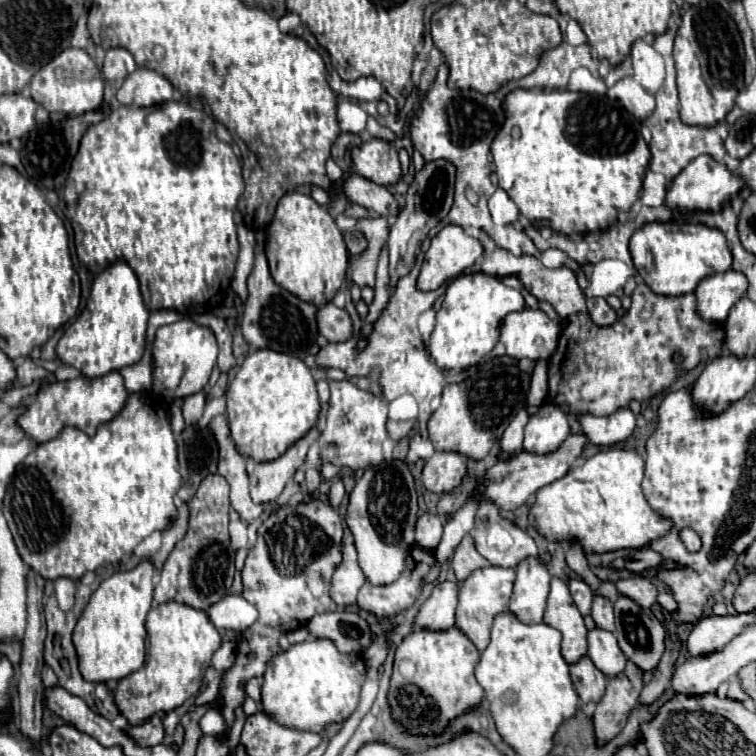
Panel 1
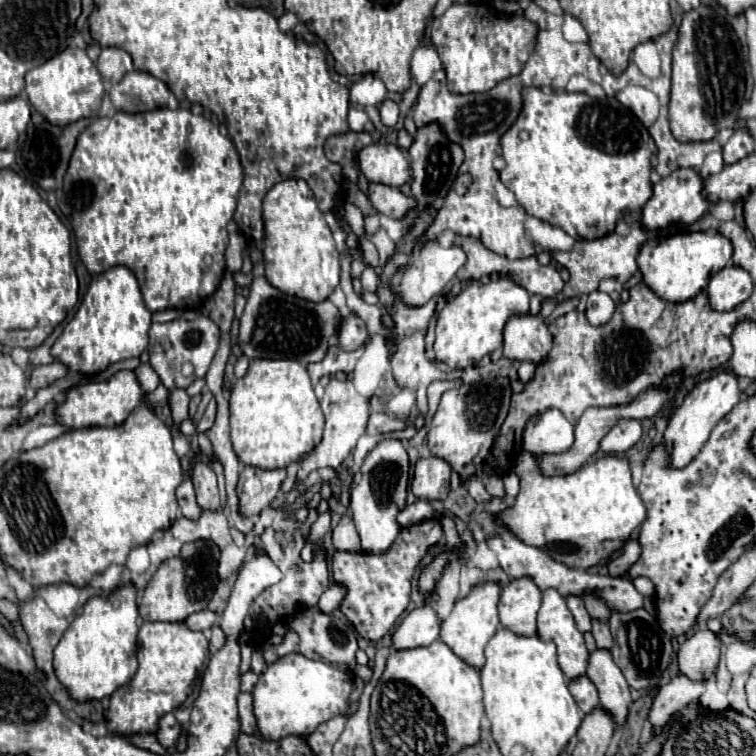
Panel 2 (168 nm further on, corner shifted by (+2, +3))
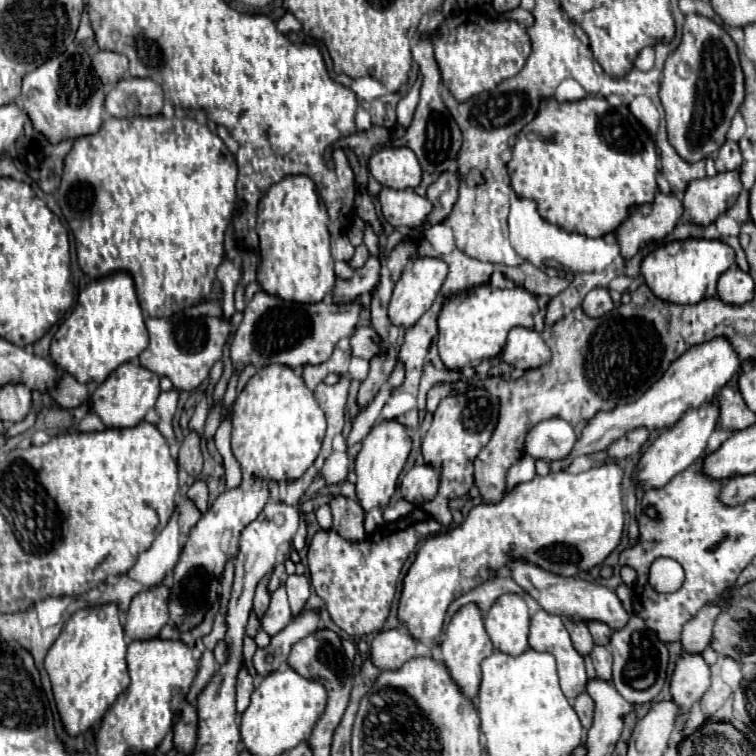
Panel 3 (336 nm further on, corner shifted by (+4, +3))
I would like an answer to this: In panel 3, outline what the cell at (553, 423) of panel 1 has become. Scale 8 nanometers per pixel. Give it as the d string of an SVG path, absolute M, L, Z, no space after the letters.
M549 418L533 426L525 440L525 452L535 460L545 460L547 464L555 460L565 460L577 442L575 430L563 418Z

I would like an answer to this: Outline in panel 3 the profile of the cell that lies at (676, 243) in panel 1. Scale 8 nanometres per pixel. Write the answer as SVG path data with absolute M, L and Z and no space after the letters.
M677 240L647 254L641 262L641 274L657 298L675 304L695 304L717 294L717 278L735 262L731 246L719 240Z

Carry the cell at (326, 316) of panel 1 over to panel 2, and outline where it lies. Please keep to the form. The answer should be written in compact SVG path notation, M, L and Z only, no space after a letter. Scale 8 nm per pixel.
M347 314L341 318L341 326L337 328L337 340L343 350L357 350L365 342L365 338L367 330L361 318L357 318L355 314Z

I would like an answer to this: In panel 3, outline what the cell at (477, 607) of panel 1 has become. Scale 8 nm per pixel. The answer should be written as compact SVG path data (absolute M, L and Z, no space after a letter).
M475 604L463 606L451 618L445 638L441 642L441 652L443 652L443 660L445 660L445 666L451 674L451 678L455 678L455 684L463 690L463 694L467 694L467 698L475 700L479 682L481 682L481 662L483 662L483 658L493 654L493 644L483 626L483 614Z

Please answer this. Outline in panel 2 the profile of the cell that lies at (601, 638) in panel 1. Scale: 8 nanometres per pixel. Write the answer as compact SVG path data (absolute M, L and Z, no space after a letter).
M597 648L589 656L587 676L595 682L601 698L601 706L615 718L617 724L623 724L631 704L631 688L621 674L621 668L613 662L609 650Z

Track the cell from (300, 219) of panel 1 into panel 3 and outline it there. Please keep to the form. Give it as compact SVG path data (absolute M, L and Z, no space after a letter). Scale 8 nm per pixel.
M287 176L267 190L257 214L257 234L261 240L257 282L267 294L299 304L315 304L331 294L335 272L327 224L327 210L311 178Z

